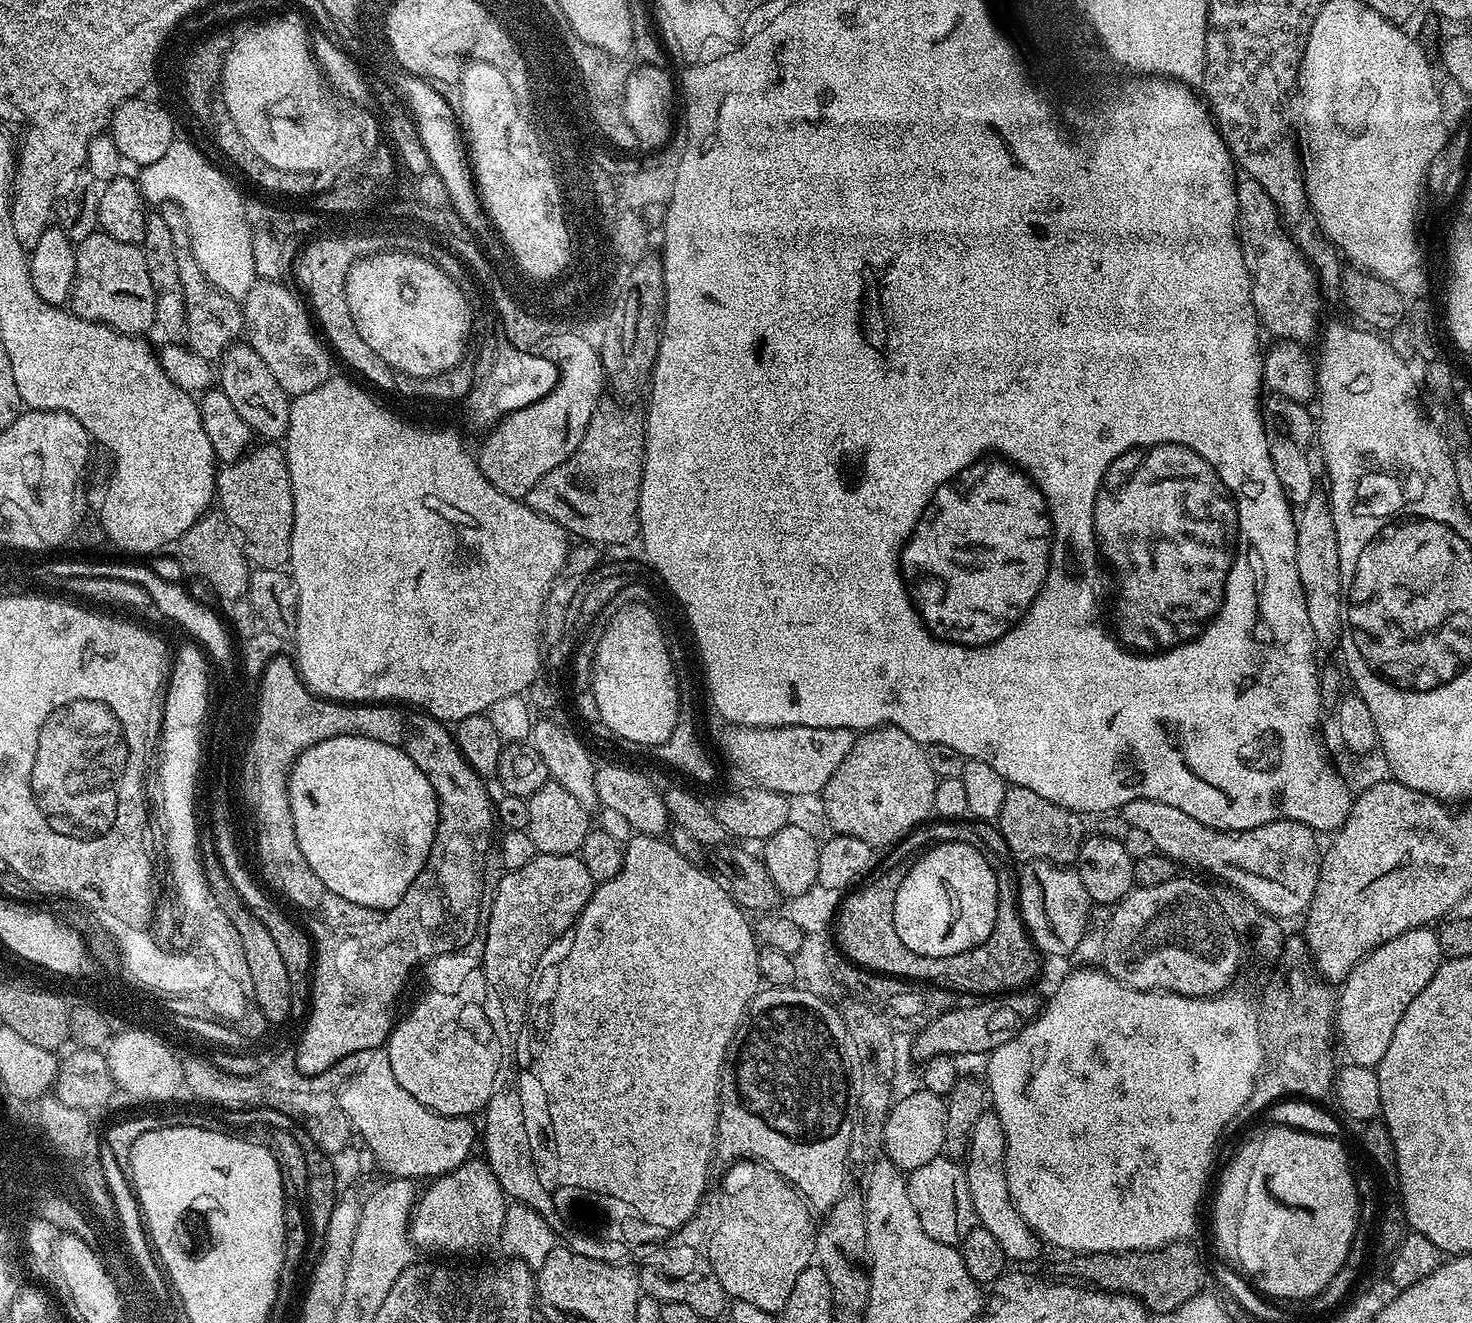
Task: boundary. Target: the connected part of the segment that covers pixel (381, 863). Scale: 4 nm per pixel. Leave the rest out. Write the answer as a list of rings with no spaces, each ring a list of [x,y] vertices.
[[[339,736],[310,746],[296,760],[288,778],[292,830],[297,832],[302,858],[324,883],[327,891],[358,906],[387,910],[394,907],[424,868],[436,828],[440,807],[434,790],[406,755],[403,747],[384,745],[361,736]]]

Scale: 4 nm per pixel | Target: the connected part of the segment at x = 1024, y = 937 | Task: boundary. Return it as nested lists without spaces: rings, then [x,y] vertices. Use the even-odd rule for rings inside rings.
[[[903,867],[892,868],[882,873],[877,880],[870,881],[865,888],[856,888],[847,893],[850,899],[856,900],[856,924],[860,924],[860,928],[856,928],[856,940],[864,944],[864,948],[860,948],[859,967],[877,974],[903,978],[908,982],[938,984],[960,994],[973,992],[976,998],[1012,994],[1031,985],[1028,983],[1035,978],[1042,956],[1032,941],[1028,927],[1024,925],[1019,899],[1008,900],[1008,896],[996,896],[994,926],[978,946],[953,956],[923,956],[910,950],[910,946],[898,938],[898,930],[894,926],[894,902],[904,874]],[[876,912],[880,912],[880,920],[888,916],[888,936],[868,936],[868,932],[872,932],[872,924],[876,924],[876,920],[872,920]]]

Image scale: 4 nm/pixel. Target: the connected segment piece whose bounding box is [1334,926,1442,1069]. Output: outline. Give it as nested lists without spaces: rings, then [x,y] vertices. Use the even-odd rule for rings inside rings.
[[[1431,927],[1415,928],[1375,950],[1352,968],[1352,973],[1342,982],[1334,1024],[1338,1033],[1338,1044],[1344,1047],[1347,1059],[1363,1068],[1375,1069],[1394,1038],[1402,1014],[1426,990],[1430,978],[1439,970],[1442,963],[1440,937]]]

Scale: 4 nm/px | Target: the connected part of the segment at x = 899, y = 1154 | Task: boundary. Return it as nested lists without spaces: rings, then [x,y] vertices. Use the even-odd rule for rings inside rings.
[[[927,1090],[912,1092],[892,1104],[885,1120],[883,1155],[901,1172],[907,1174],[926,1166],[944,1151],[946,1138],[945,1097]]]

